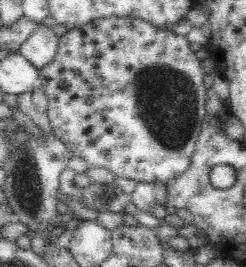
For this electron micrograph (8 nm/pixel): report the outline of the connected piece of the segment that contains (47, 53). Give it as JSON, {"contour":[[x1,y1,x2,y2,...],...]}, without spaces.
{"contour":[[40,23,38,28,30,34,30,38,20,45,19,53,40,70,48,62,52,62,58,45,59,37,50,27]]}

